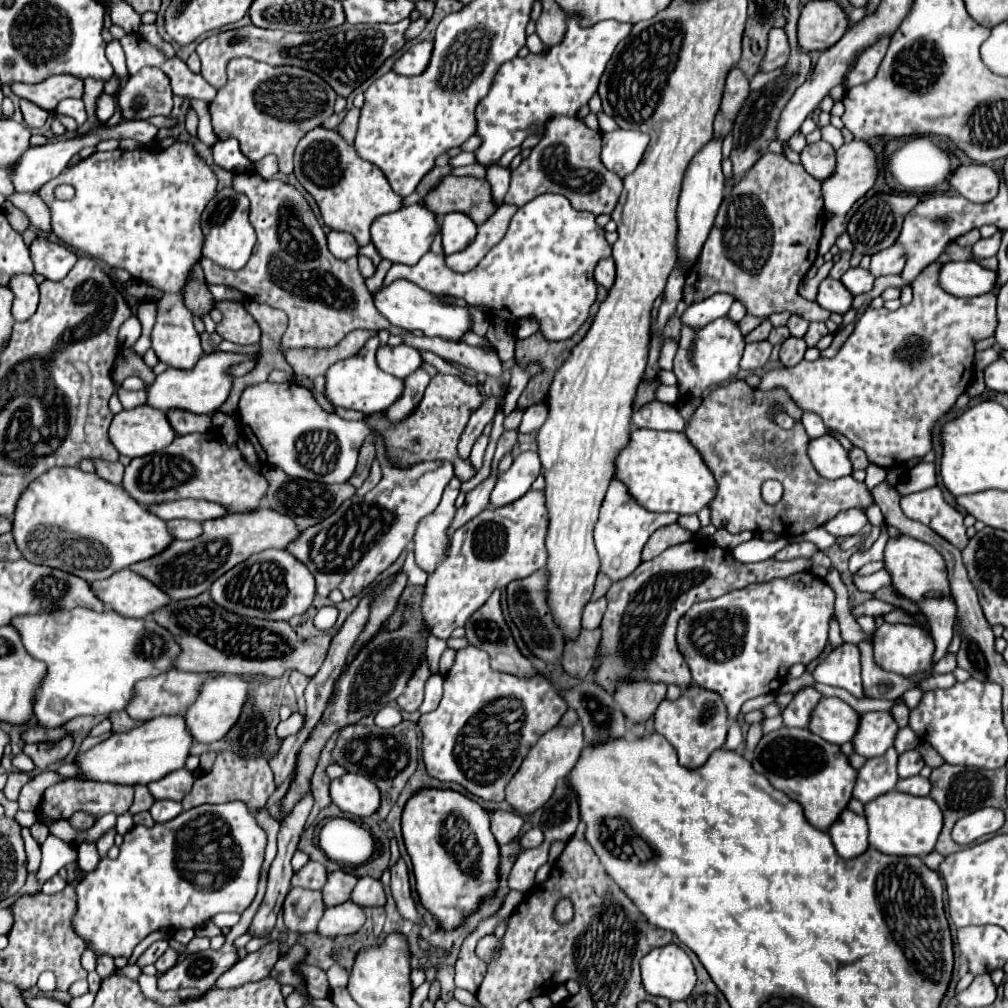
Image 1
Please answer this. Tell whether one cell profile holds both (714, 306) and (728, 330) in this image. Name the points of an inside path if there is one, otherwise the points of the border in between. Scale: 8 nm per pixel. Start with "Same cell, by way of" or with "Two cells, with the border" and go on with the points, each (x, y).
Two cells, with the border (683, 324), (699, 328), (704, 327), (709, 323), (712, 323), (713, 321), (715, 321), (715, 319), (720, 319), (721, 317), (728, 315)

